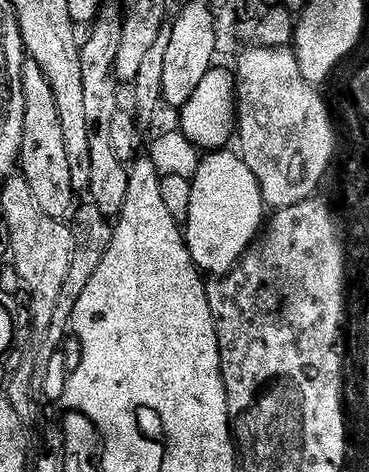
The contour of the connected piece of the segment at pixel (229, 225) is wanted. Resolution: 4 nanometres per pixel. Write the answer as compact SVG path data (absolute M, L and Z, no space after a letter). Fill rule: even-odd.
M232 150L209 151L201 159L191 182L190 214L182 228L184 241L201 273L219 278L244 259L244 253L265 227L266 205L262 190L250 166Z

